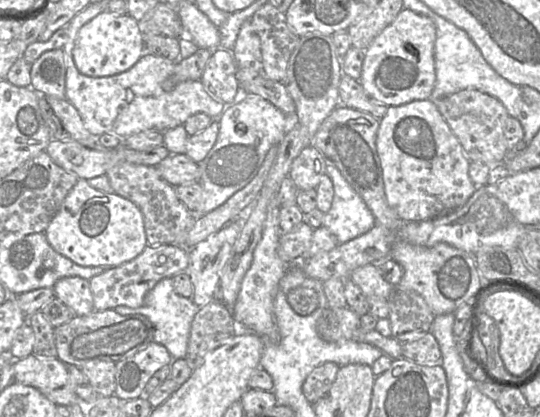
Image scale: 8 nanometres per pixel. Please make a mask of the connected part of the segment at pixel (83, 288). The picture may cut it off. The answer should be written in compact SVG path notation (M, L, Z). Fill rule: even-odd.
M65 277L53 286L55 298L68 306L75 315L85 316L94 311L89 280L81 277Z

